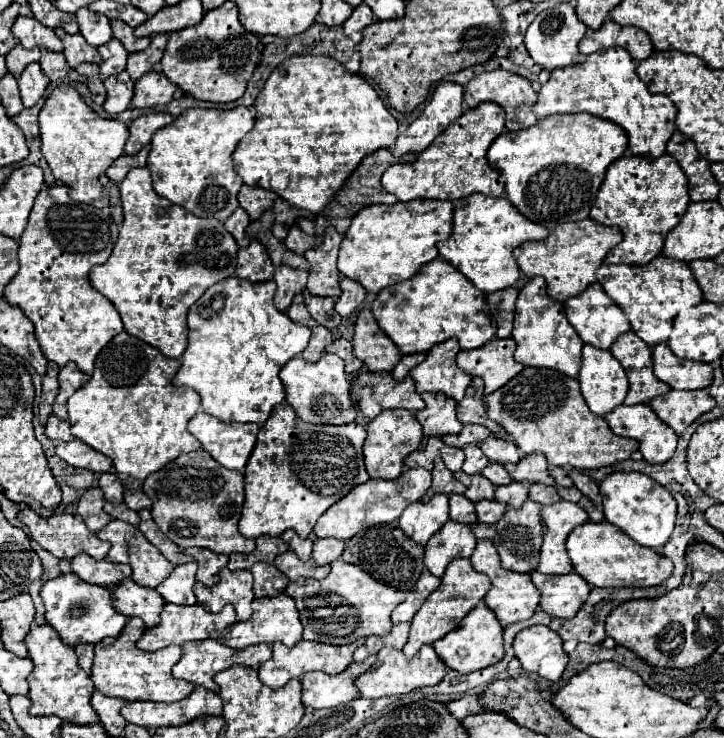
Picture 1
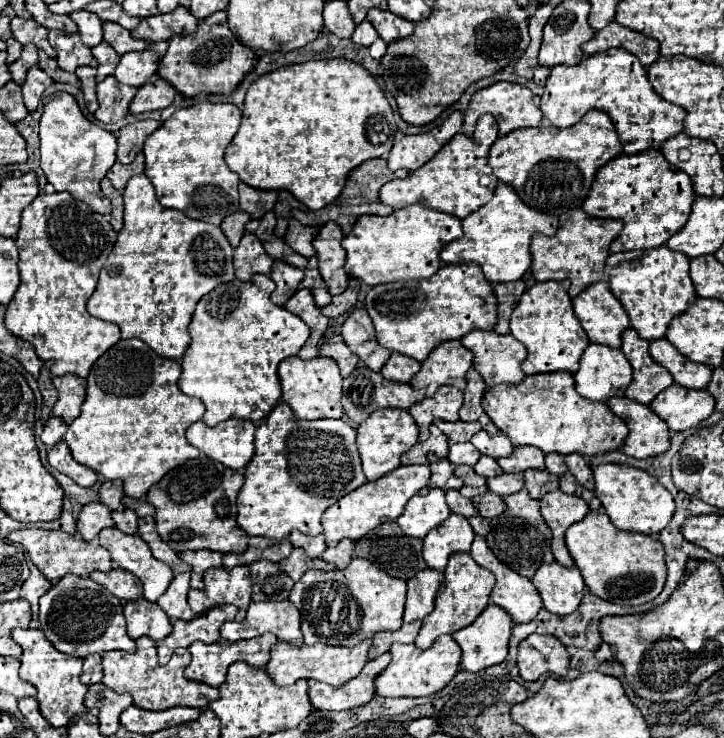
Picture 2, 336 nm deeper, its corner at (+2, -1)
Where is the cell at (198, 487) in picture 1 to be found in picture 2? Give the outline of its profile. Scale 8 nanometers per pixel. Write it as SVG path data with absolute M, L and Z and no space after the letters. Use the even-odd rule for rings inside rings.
M205 455L175 467L147 493L147 501L157 509L155 521L159 537L177 553L189 549L243 553L247 549L249 537L237 525L235 505L239 485L243 485L243 481L243 473L233 471Z

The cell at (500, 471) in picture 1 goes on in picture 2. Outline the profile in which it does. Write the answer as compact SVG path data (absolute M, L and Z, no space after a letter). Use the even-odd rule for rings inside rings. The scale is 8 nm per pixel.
M481 455L481 459L475 465L475 471L481 477L495 477L495 475L501 475L503 473L501 467L497 465L497 461L493 457L487 457L487 455Z

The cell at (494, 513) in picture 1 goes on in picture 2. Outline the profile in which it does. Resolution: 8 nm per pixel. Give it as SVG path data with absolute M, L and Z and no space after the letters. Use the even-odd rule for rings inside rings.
M485 493L485 495L475 497L473 505L477 507L479 515L487 517L487 519L493 519L493 517L497 517L497 515L501 515L505 511L503 499L499 495L495 495L495 493Z

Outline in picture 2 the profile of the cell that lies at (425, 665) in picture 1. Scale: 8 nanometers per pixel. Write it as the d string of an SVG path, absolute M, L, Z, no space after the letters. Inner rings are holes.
M451 635L439 637L429 649L419 649L417 645L403 645L393 643L391 649L391 663L389 667L375 679L377 695L381 697L423 697L441 691L461 669L461 647L455 643Z

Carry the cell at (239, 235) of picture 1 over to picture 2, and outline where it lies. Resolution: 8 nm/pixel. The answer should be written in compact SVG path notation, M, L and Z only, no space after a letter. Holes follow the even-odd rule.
M235 211L235 213L231 213L227 219L223 219L221 229L223 229L225 237L229 239L229 243L231 243L233 247L239 245L241 237L243 237L243 233L245 233L245 223L247 223L249 219L251 219L251 217L249 217L245 211Z

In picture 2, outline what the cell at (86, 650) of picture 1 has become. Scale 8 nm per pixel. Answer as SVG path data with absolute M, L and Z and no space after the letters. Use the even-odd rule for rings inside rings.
M89 655L87 659L83 659L83 683L91 685L101 681L103 677L103 669L101 669L101 655Z

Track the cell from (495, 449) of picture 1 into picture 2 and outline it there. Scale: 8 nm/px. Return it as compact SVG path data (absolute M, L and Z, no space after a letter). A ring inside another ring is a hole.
M479 431L471 437L471 443L483 453L483 455L489 455L493 459L499 459L499 457L507 457L511 451L513 451L513 445L509 441L507 435L499 433L499 435L489 435L487 431Z

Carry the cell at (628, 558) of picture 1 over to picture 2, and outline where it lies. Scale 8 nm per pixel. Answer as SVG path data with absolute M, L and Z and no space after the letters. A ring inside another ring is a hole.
M589 511L565 533L567 549L595 597L619 605L643 605L653 601L667 579L663 545L649 535L617 529L605 511Z

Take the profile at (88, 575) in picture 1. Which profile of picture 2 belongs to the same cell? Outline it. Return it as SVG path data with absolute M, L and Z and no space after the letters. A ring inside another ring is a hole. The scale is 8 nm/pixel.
M111 569L107 573L101 573L101 571L95 571L89 575L95 583L103 585L107 591L111 591L115 597L119 599L125 599L125 601L133 601L133 599L139 599L143 597L143 587L139 583L139 579L125 571L125 569Z

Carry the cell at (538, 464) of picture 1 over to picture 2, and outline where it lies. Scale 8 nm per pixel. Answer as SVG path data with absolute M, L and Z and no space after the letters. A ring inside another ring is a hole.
M515 447L509 457L499 459L499 467L505 473L523 473L527 469L545 469L545 455L537 447Z

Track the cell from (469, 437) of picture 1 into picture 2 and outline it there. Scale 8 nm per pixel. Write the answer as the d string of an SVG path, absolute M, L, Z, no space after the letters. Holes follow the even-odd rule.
M435 421L435 425L447 435L447 439L451 441L469 441L479 429L479 423L465 423L465 421L455 421L455 423L447 423L447 421Z

